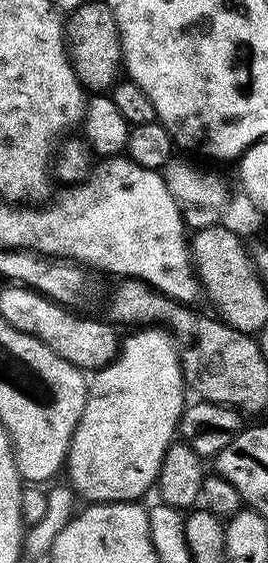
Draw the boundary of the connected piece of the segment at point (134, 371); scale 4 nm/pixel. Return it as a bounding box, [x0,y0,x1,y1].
[66,326,186,504]

